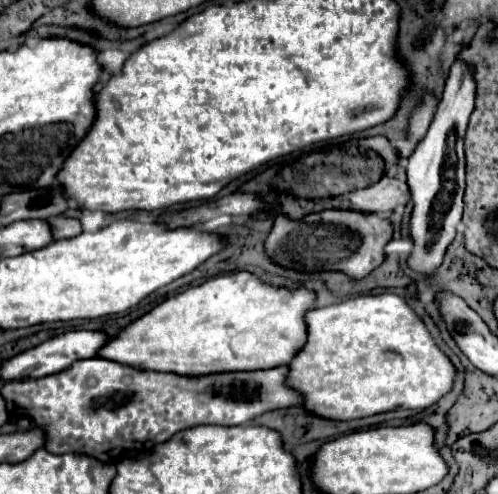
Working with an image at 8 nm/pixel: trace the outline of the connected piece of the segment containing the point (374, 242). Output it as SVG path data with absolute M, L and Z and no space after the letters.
M322 211L322 213L312 213L306 215L298 221L290 221L286 215L278 215L274 219L274 227L270 235L266 237L264 251L266 255L276 263L286 269L296 269L296 271L340 271L346 273L350 279L362 279L370 271L374 271L382 261L384 261L384 245L392 237L392 225L388 219L374 215L374 213L358 213L358 211Z

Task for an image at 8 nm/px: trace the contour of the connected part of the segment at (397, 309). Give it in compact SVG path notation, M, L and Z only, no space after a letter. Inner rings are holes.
M380 293L348 297L336 305L308 311L306 345L288 363L286 387L302 395L304 411L320 419L352 421L394 409L426 409L452 389L454 373L454 365L434 345L428 329L406 301L394 293Z

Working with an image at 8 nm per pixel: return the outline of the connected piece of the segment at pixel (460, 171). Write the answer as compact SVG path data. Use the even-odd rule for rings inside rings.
M454 61L450 75L444 85L442 101L436 109L434 121L426 137L418 143L416 151L406 163L408 187L412 195L410 215L410 239L414 249L408 257L408 267L424 277L432 277L444 261L446 247L456 237L458 221L462 219L462 197L464 197L464 131L468 117L474 109L474 77L470 67Z

